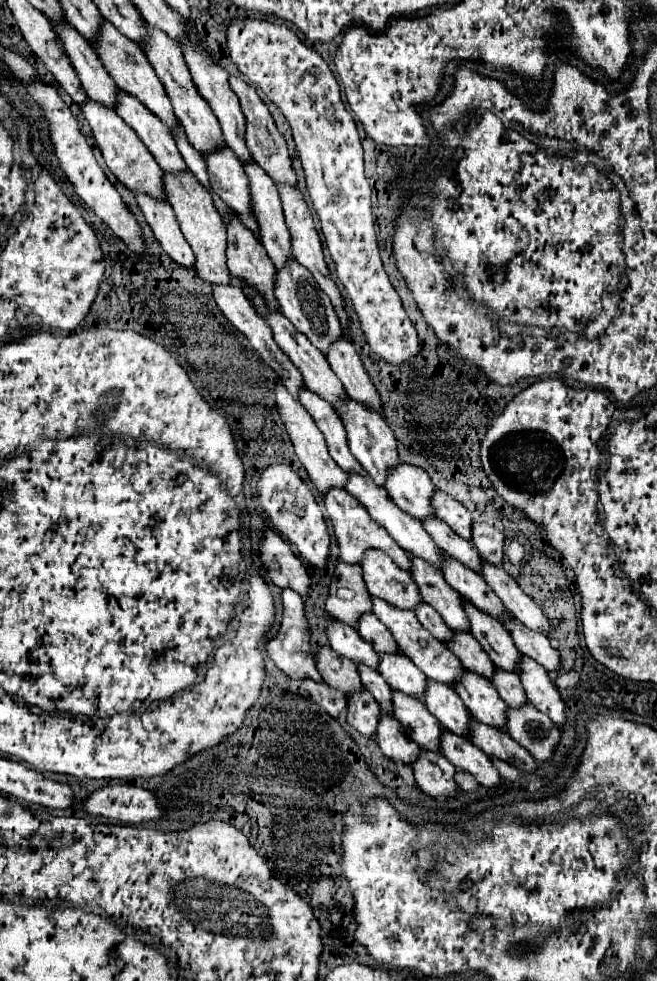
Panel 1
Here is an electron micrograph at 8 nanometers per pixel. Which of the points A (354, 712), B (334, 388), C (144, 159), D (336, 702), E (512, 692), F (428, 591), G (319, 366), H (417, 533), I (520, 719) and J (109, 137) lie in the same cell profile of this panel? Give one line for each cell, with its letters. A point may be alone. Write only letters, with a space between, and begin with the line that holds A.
A
B G
C J
D
E
F
H
I

